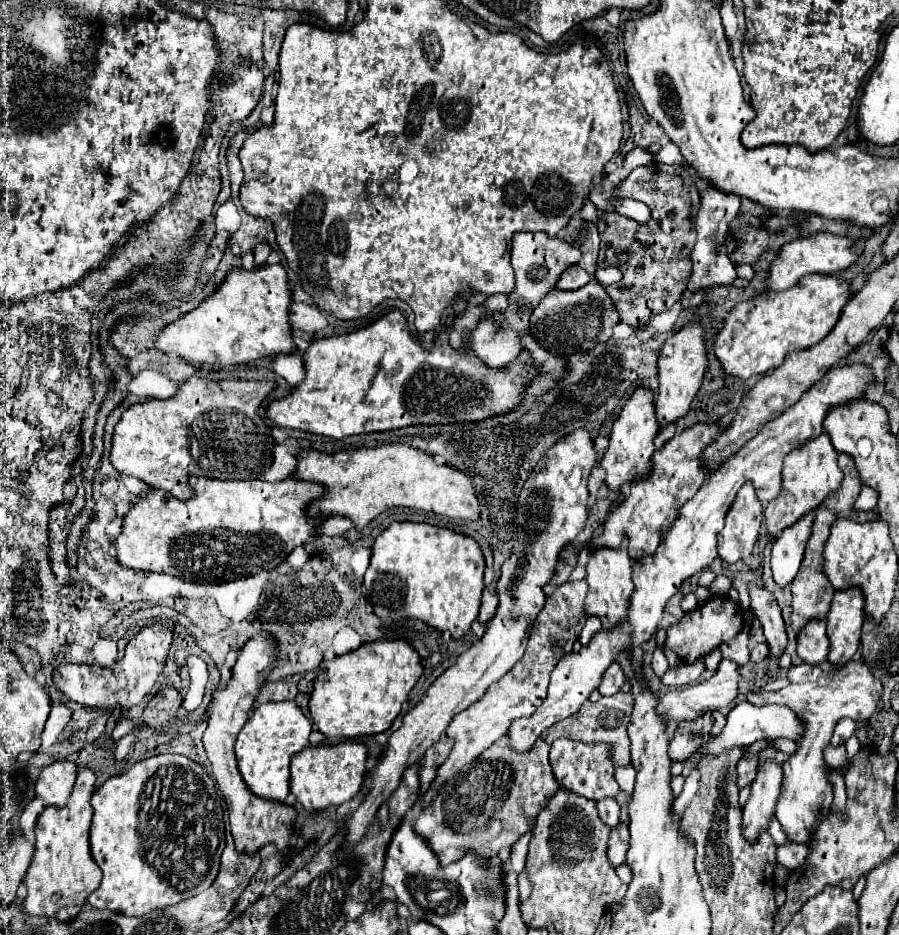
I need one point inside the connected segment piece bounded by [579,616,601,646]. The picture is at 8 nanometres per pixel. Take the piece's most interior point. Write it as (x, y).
(592, 625)

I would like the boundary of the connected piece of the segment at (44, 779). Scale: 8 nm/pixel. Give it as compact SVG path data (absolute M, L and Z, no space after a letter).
M71 760L55 762L39 774L35 792L45 802L45 806L61 806L69 802L69 794L73 792L77 776L77 766Z

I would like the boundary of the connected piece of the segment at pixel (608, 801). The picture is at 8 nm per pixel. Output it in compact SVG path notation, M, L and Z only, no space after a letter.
M605 798L605 800L599 800L597 802L597 810L599 810L599 816L601 820L607 824L607 826L615 826L619 822L619 804L615 798Z

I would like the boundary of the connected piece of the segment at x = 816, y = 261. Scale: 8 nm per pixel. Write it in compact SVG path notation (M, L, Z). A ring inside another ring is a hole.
M815 234L815 236L801 236L793 242L787 242L779 250L779 258L771 264L769 276L767 276L767 290L769 292L781 292L797 284L797 280L805 274L821 272L821 274L835 274L845 268L849 268L855 260L857 254L853 252L855 242L843 236L833 236L833 234Z

